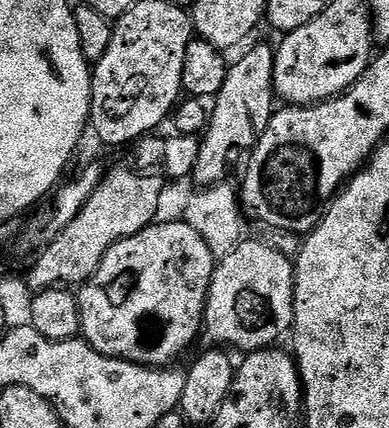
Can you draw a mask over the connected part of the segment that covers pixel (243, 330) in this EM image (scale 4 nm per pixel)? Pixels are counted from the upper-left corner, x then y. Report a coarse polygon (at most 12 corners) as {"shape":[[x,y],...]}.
{"shape":[[245,239],[217,265],[202,336],[244,354],[289,335],[293,261]]}

